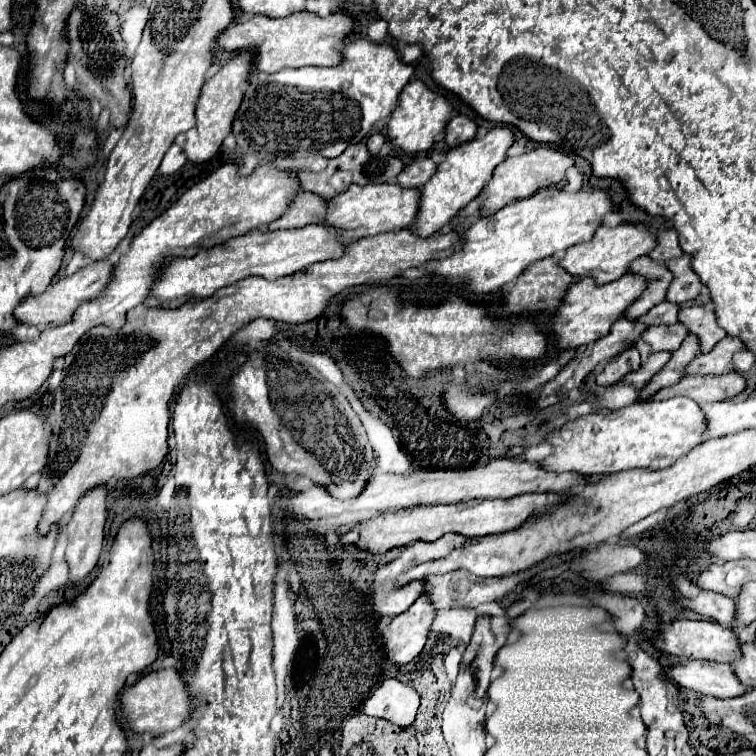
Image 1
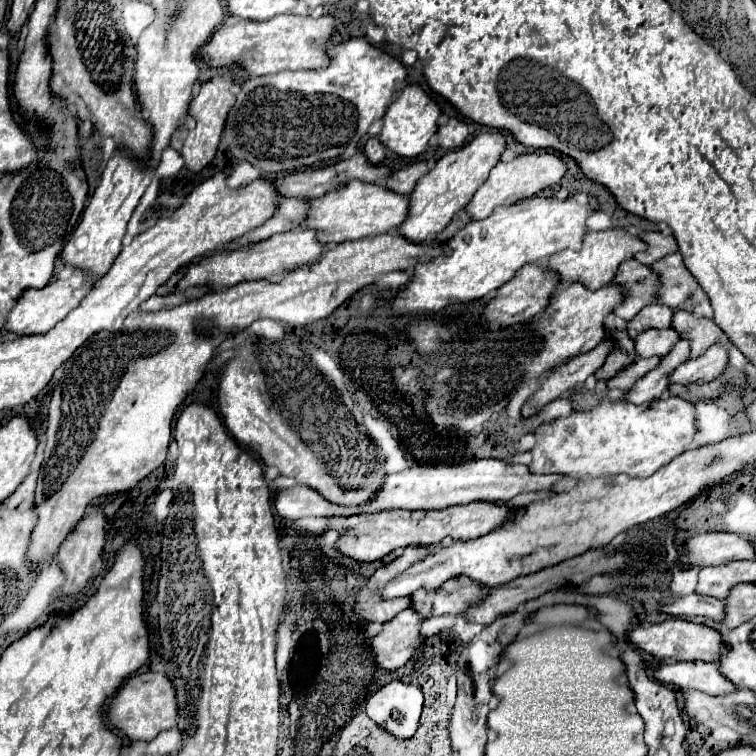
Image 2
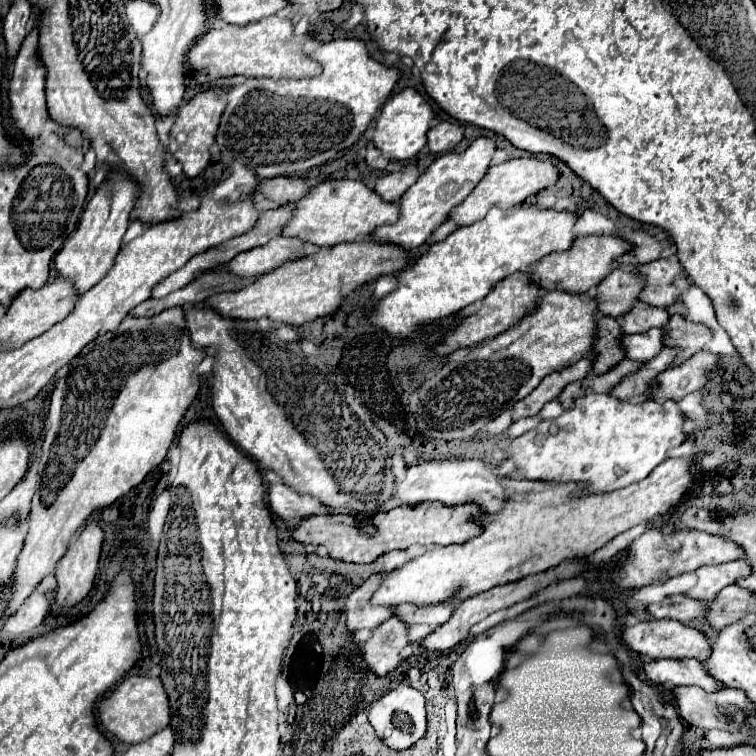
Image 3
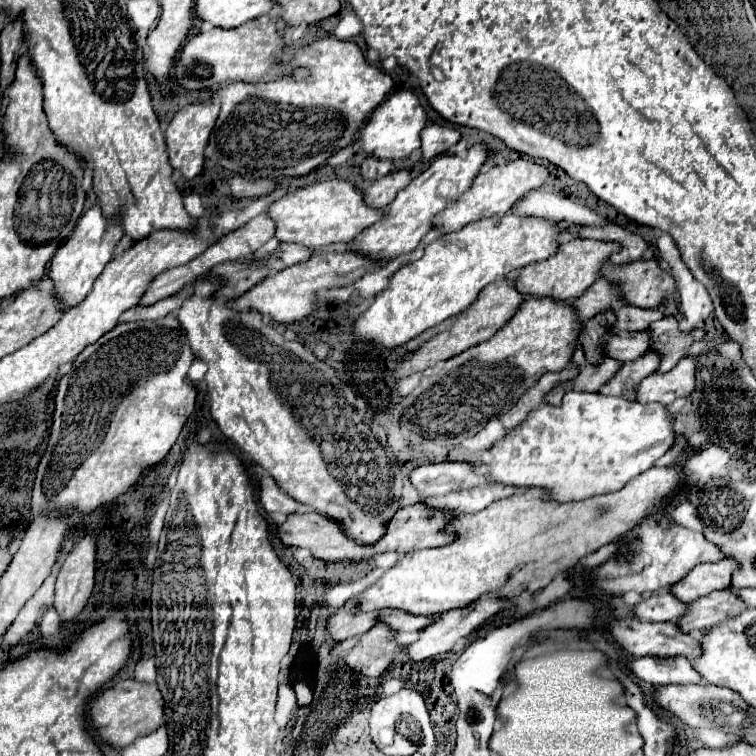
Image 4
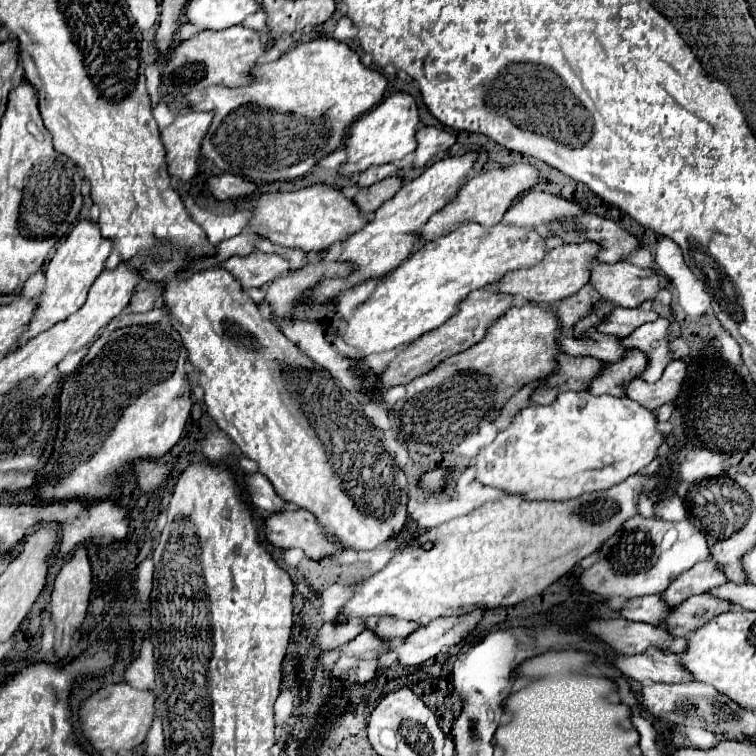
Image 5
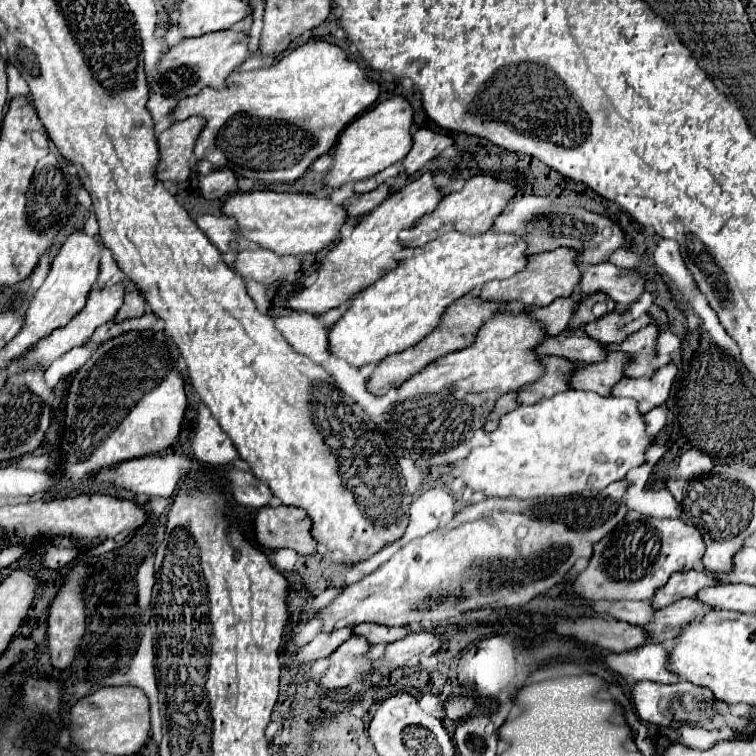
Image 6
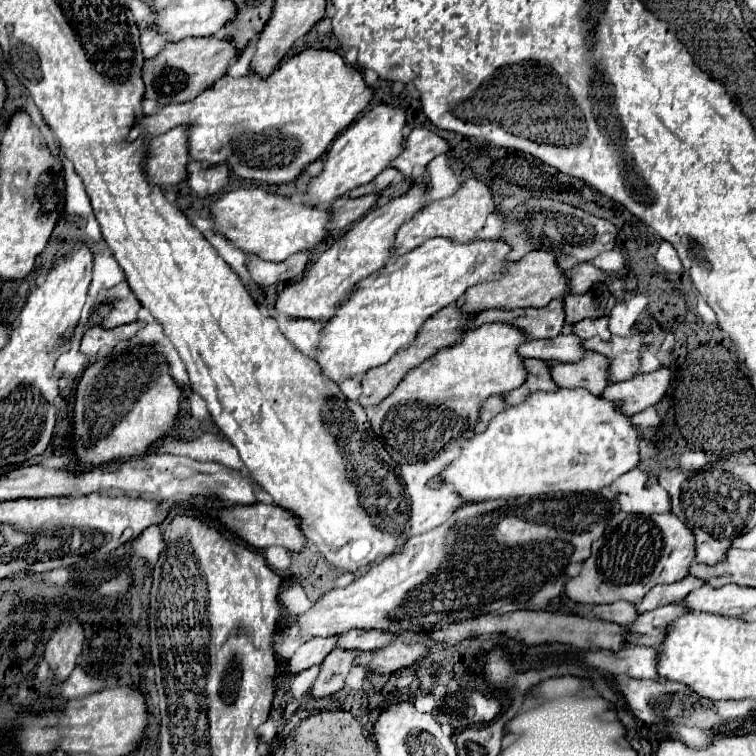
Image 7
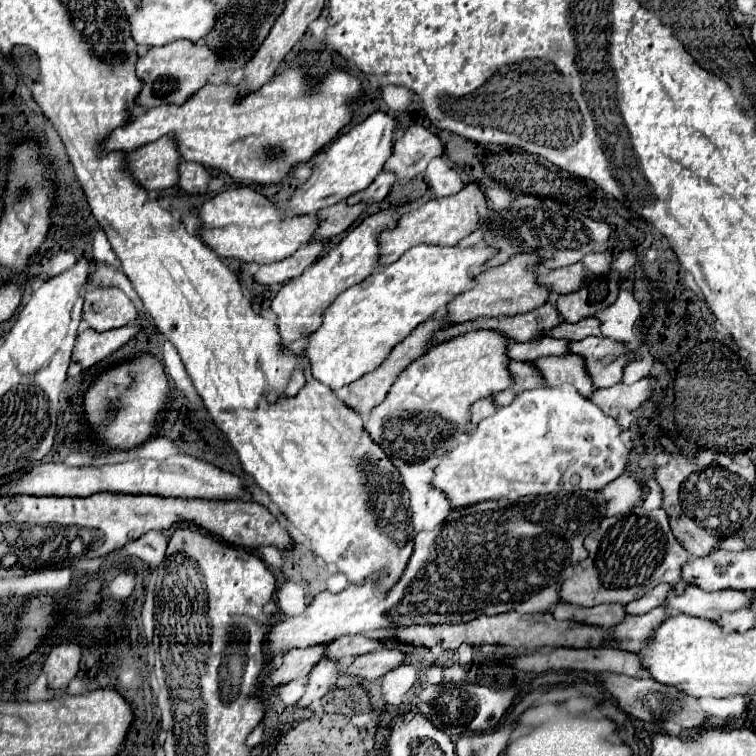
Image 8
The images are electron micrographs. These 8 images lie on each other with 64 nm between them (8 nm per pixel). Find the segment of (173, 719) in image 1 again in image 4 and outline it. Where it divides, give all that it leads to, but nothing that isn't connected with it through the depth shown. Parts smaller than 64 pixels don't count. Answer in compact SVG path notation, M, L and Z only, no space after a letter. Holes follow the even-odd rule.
M120 680L94 698L94 702L90 704L90 720L104 744L110 744L114 748L126 748L136 738L146 736L164 724L164 700L156 684Z

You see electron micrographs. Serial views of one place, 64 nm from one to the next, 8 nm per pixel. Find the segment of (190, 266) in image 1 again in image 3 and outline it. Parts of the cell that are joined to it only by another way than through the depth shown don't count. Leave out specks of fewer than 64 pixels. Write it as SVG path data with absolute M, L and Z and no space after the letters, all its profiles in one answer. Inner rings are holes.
M276 236L266 246L252 248L250 252L242 252L242 254L236 256L236 260L232 260L228 264L222 264L218 268L228 268L236 276L252 278L252 276L260 276L266 270L288 262L290 256L296 254L300 248L302 248L302 240Z

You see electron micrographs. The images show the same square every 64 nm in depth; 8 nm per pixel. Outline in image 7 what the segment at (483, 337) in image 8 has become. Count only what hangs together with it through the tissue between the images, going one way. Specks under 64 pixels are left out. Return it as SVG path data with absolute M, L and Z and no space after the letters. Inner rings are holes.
M484 324L476 330L468 330L456 344L436 352L436 356L430 356L402 378L370 418L372 430L380 432L388 408L396 408L396 404L412 404L412 400L416 400L416 404L432 404L432 408L448 408L448 412L456 412L460 420L476 424L480 406L488 396L506 394L524 384L526 372L522 358L516 354L516 348L524 340L524 334L510 324Z

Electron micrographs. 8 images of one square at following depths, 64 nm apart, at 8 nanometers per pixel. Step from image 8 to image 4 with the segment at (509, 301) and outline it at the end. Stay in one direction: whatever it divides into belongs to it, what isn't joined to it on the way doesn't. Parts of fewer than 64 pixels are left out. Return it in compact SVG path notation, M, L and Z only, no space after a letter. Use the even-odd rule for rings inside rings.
M570 240L566 244L562 244L556 254L552 254L548 260L536 262L536 264L528 264L528 268L522 268L518 272L518 276L514 278L514 286L520 294L524 296L536 296L536 298L554 298L560 302L570 302L574 298L578 298L590 284L594 284L598 280L598 272L602 268L604 262L608 262L608 256L612 252L618 252L620 246L618 244L610 244L610 242L602 242L602 240Z

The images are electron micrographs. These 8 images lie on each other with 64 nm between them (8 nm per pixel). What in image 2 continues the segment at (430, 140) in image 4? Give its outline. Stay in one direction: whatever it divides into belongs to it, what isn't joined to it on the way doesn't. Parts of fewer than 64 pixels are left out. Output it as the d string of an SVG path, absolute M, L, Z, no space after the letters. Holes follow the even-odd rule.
M450 118L436 132L436 144L444 150L456 150L468 140L468 126L460 118Z

